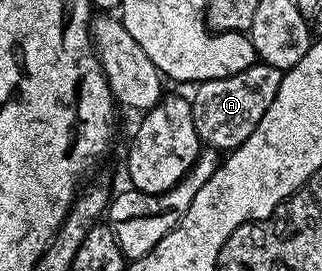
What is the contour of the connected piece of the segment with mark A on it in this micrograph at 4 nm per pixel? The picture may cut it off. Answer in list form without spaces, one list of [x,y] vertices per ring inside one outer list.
[[[261,62],[228,78],[211,79],[199,84],[193,90],[195,93],[190,102],[195,131],[201,142],[216,151],[233,151],[244,144],[274,103],[282,75],[283,72],[278,68]]]

